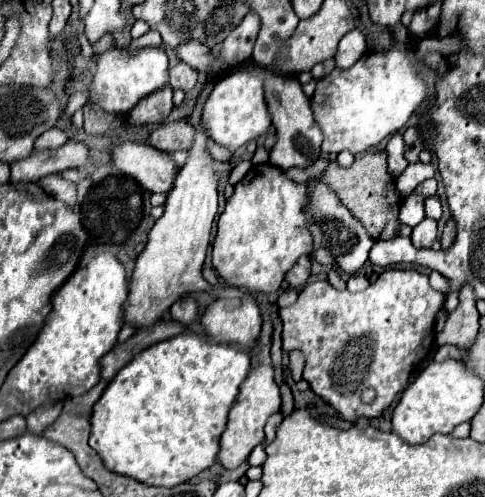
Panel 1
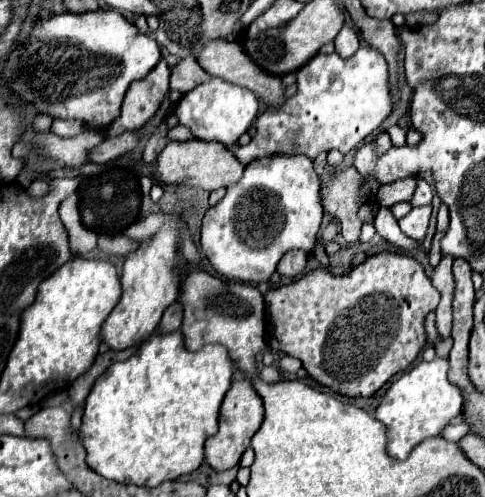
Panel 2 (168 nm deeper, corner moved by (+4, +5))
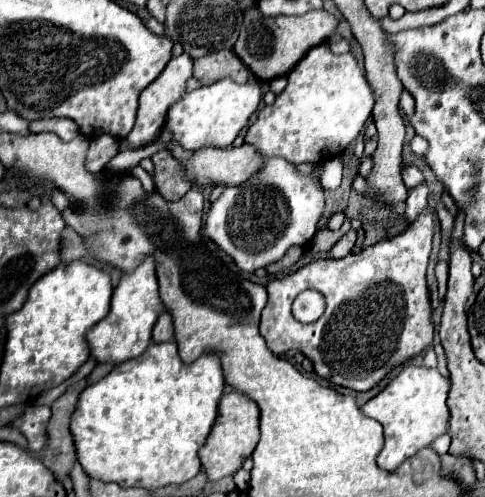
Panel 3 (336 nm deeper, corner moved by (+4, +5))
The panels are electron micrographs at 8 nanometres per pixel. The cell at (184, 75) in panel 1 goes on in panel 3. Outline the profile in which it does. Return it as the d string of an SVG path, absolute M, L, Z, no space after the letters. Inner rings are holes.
M230 49L216 51L212 55L206 55L194 61L194 77L202 85L210 85L224 77L230 77L236 83L246 83L248 75L250 75L248 67L244 67L244 63Z

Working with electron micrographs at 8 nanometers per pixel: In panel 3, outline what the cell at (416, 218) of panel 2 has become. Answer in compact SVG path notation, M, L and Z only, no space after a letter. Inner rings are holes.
M420 183L418 187L408 191L408 199L406 199L406 217L408 217L408 221L412 223L426 205L428 205L428 187L426 187L426 183Z

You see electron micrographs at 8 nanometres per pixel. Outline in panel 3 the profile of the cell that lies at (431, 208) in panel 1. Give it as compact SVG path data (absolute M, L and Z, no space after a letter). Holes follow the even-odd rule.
M402 165L402 179L404 179L404 185L408 189L412 189L424 181L424 175L420 173L420 169L416 165Z

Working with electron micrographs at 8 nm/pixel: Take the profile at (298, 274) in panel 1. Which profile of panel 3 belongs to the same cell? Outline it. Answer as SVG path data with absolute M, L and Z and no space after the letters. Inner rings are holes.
M292 245L292 247L286 251L286 255L284 255L282 259L278 259L276 263L268 265L268 267L266 267L266 271L272 275L272 273L278 273L278 271L282 271L282 269L288 269L288 267L292 267L292 265L300 259L300 255L302 255L302 253L304 253L304 249L302 249L302 247Z

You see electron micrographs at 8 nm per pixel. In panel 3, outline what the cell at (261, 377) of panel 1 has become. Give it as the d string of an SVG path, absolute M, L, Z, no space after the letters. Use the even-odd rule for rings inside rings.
M232 391L232 393L222 395L222 399L218 403L218 415L216 415L214 427L212 427L206 443L198 451L202 467L208 475L208 481L218 481L226 475L236 473L242 467L244 459L248 459L252 455L252 451L256 449L258 439L260 439L258 419L260 419L260 411L256 407L256 403L248 401L242 393Z

